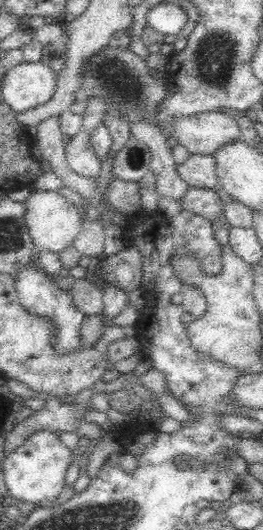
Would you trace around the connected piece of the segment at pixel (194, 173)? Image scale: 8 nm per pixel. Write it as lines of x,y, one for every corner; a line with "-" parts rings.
193,155
177,165
178,176
190,187
219,188
216,165
212,155

